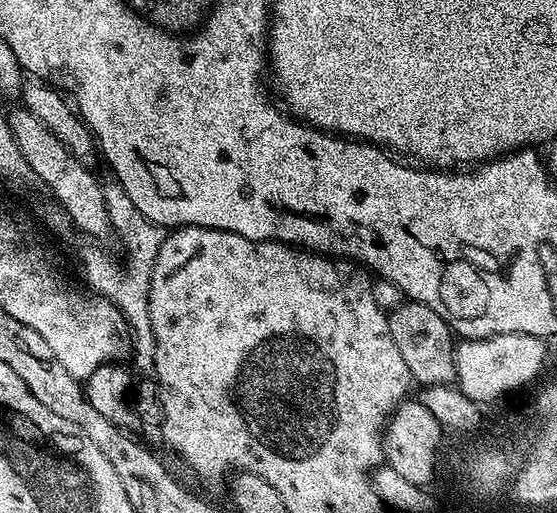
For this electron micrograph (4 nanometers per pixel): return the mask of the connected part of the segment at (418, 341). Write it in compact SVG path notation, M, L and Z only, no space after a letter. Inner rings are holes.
M403 301L403 306L398 306L389 311L390 331L392 332L392 344L396 344L400 356L404 356L404 364L408 364L408 372L419 387L445 386L455 381L455 347L456 338L450 326L432 308L428 308L419 302Z

